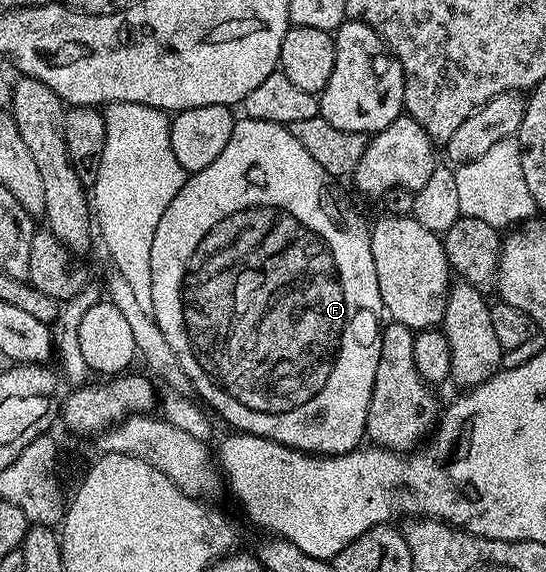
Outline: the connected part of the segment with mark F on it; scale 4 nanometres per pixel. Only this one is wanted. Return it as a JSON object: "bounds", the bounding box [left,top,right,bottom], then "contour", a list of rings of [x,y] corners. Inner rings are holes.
{"bounds":[150,117,385,455],"contour":[[[247,117],[237,118],[234,129],[230,133],[230,141],[226,141],[226,149],[222,149],[222,153],[218,153],[218,157],[214,157],[214,161],[210,161],[210,165],[206,165],[206,169],[193,171],[185,178],[182,189],[178,189],[178,197],[174,197],[174,201],[170,201],[170,205],[166,205],[166,213],[162,213],[162,221],[158,221],[158,233],[154,233],[154,245],[150,245],[151,315],[156,319],[158,328],[162,329],[162,333],[166,337],[166,345],[170,345],[170,349],[174,349],[174,357],[178,357],[178,365],[182,365],[193,392],[197,396],[200,394],[201,397],[199,396],[199,398],[209,408],[212,406],[232,426],[229,428],[245,435],[257,435],[263,439],[273,439],[276,443],[282,444],[283,447],[292,447],[296,451],[306,451],[313,455],[344,455],[347,451],[357,450],[366,435],[366,417],[370,409],[370,397],[374,389],[374,373],[378,373],[378,357],[380,356],[380,332],[382,330],[380,315],[382,319],[385,309],[378,289],[378,273],[374,269],[374,253],[372,252],[372,237],[369,228],[363,227],[350,212],[344,211],[343,205],[336,200],[336,195],[328,183],[331,183],[330,176],[324,172],[322,165],[318,165],[318,161],[314,161],[314,157],[310,157],[310,153],[306,153],[306,149],[302,149],[302,141],[298,141],[298,137],[294,137],[292,130],[285,124],[258,121]]]}

